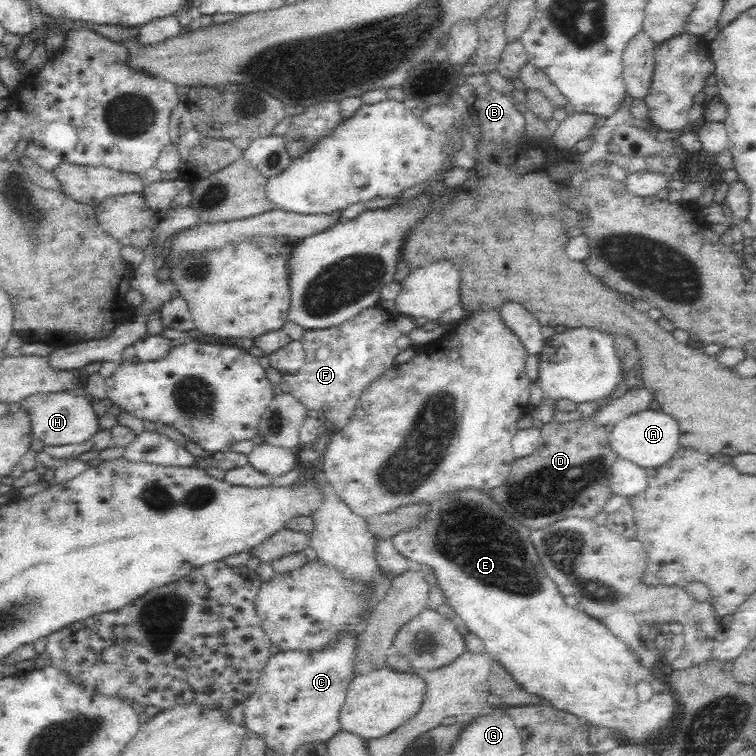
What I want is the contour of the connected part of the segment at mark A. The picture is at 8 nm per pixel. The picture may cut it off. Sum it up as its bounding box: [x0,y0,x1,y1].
[609,409,679,469]

